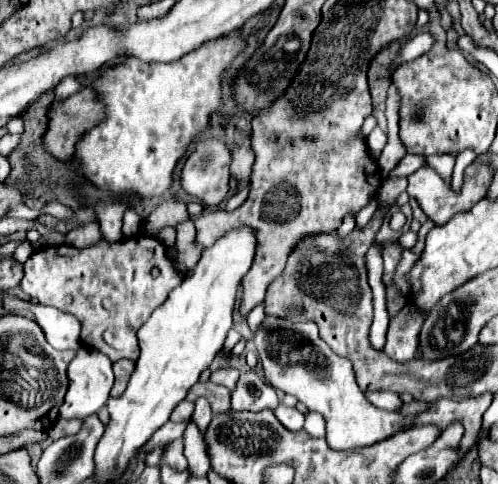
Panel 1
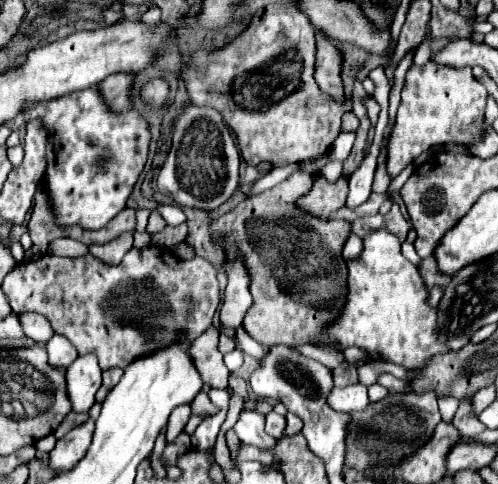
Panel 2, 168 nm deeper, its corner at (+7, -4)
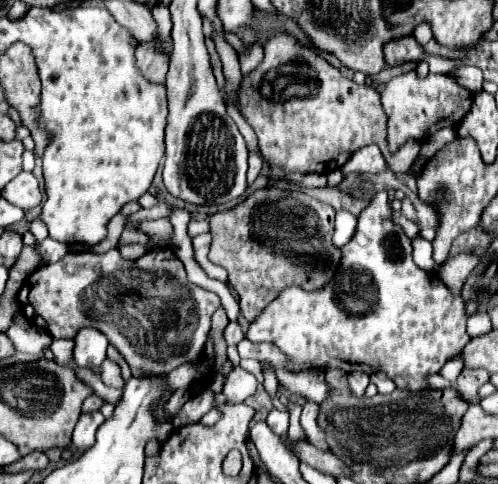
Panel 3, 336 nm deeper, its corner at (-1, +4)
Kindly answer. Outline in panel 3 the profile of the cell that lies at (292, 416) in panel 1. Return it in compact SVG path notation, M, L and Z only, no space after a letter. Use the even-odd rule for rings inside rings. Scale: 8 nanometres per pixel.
M274 408L274 410L268 414L266 422L268 422L268 426L272 428L272 432L276 432L278 436L282 436L282 434L286 434L286 430L288 430L288 412Z

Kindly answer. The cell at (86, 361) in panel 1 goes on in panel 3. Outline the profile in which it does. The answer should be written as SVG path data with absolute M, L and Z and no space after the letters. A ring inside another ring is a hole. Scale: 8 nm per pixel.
M82 328L74 338L74 360L80 368L98 368L106 360L108 340L94 328Z

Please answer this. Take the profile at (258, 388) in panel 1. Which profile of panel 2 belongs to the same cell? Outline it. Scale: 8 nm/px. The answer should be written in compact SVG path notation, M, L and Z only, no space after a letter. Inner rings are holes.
M246 410L240 414L240 420L234 426L234 432L238 434L242 444L256 446L260 450L272 448L276 440L264 432L264 414L256 410Z

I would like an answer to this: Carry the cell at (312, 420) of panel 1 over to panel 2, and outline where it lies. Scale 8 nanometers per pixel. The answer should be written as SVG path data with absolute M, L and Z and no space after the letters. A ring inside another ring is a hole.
M288 412L288 414L286 414L286 430L284 430L284 436L294 436L294 434L298 434L300 430L302 430L302 420L300 420L296 414Z

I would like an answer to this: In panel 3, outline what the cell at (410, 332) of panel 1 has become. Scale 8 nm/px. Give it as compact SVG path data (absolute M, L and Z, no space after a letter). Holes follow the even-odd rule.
M458 254L450 260L446 260L440 266L438 276L444 280L444 284L448 286L450 292L460 294L460 288L464 286L464 280L468 278L468 272L472 272L472 268L480 262L480 258L476 254Z

